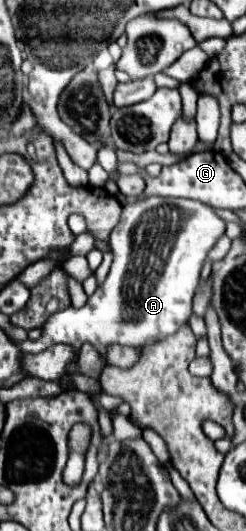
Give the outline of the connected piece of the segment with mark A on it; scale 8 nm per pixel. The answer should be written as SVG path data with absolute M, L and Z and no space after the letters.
M145 197L135 199L123 207L121 221L111 233L111 247L113 247L113 265L105 279L105 283L89 297L87 305L81 309L69 307L63 311L53 313L43 327L43 335L37 341L23 341L17 343L27 353L39 353L53 343L69 343L75 351L81 349L85 341L93 343L99 353L105 357L105 351L111 343L131 345L131 347L145 347L161 337L175 333L185 321L189 321L193 309L191 299L199 285L199 273L203 261L207 259L209 249L217 243L217 239L225 233L225 221L215 213L215 209L207 203L193 201L193 199L173 199L173 197Z

